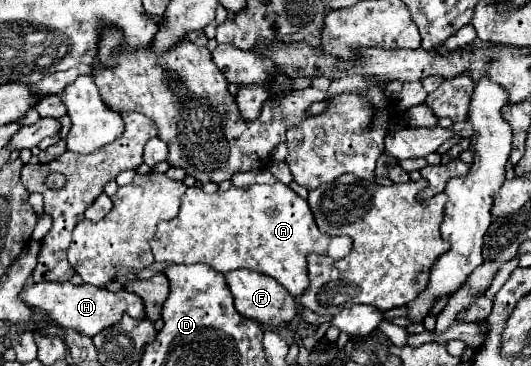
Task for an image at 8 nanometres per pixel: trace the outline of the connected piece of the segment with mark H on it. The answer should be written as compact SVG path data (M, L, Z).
M42 281L42 283L34 283L34 285L26 287L20 293L20 299L26 305L30 305L32 309L44 311L62 329L74 329L74 331L88 335L88 337L94 337L104 327L118 323L124 313L128 313L130 317L136 317L136 319L144 317L144 305L142 305L142 299L138 299L138 295L128 293L128 291L112 293L112 291L106 291L102 287L94 287L94 285L86 285L86 283L74 285L74 283Z

